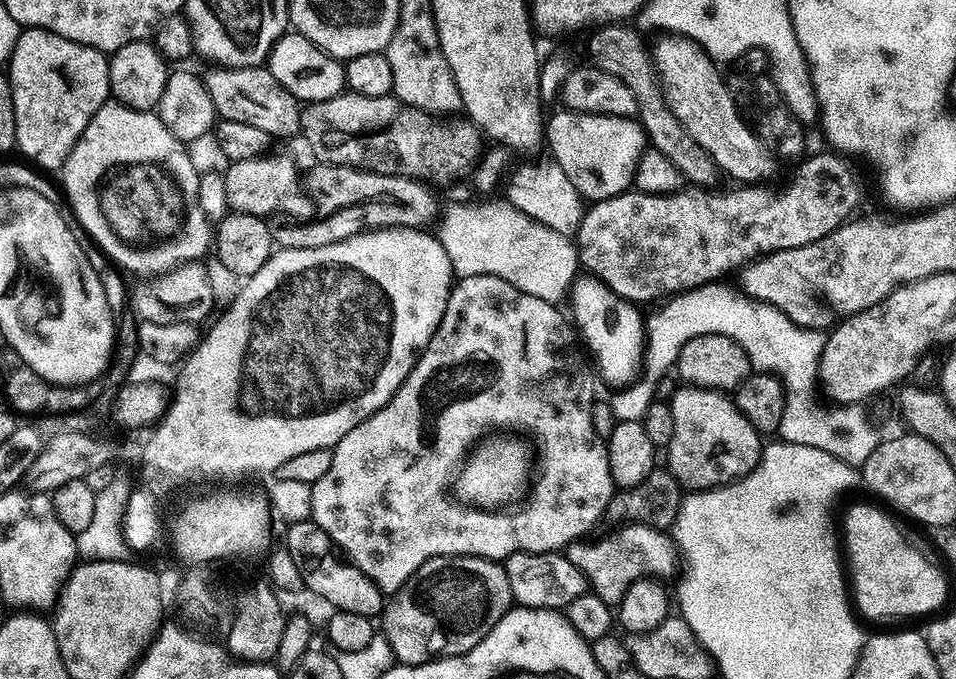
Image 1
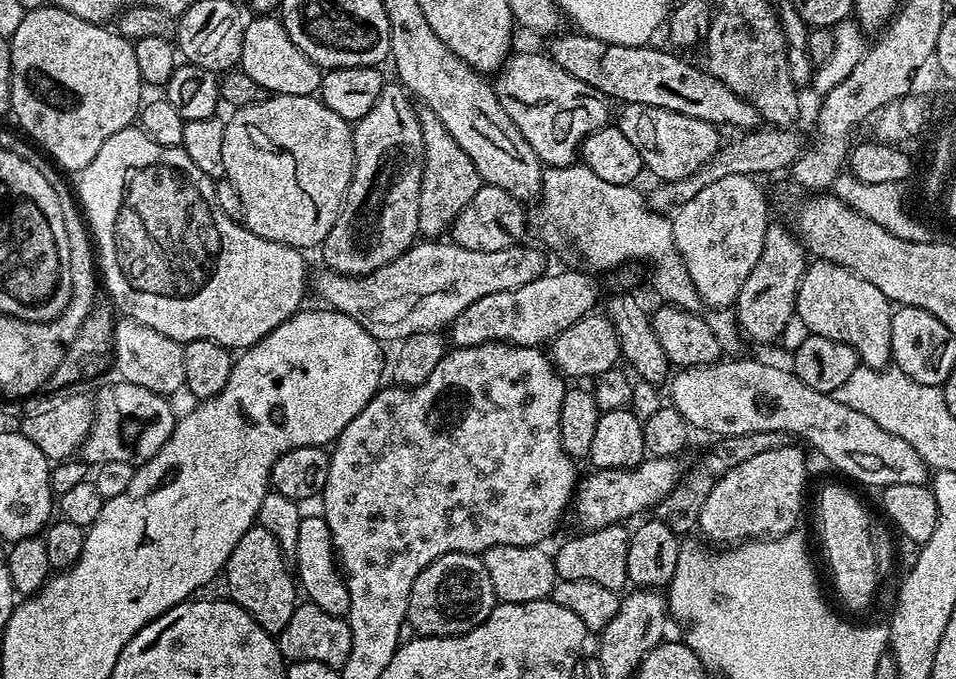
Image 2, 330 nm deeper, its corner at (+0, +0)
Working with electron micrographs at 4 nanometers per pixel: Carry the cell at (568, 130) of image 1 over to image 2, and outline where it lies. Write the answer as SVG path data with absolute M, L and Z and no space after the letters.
M543 51L518 52L509 55L508 59L504 61L504 67L495 77L496 97L498 102L502 102L502 110L506 110L506 114L510 114L510 122L514 122L514 126L518 126L518 130L522 130L522 138L526 138L526 142L530 142L534 154L538 154L541 165L564 168L577 159L584 139L591 132L597 132L599 128L605 127L609 123L609 101L590 86L586 86L586 82L578 82L578 78L574 78L574 74L566 74L566 70L562 70L562 66L554 63Z

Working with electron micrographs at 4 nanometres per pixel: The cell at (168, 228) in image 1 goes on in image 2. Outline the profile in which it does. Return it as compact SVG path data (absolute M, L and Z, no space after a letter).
M139 126L123 128L118 130L118 134L110 134L106 142L102 142L102 150L94 154L94 158L78 174L80 180L74 184L74 192L78 197L79 207L86 217L86 223L90 229L90 235L94 241L95 251L98 253L98 268L102 273L102 284L108 287L108 292L112 295L111 303L117 309L121 308L123 315L130 320L142 322L142 326L150 326L150 330L158 330L158 334L166 334L179 344L189 344L195 340L209 340L218 342L223 348L229 350L247 350L254 346L266 334L270 334L282 322L286 322L295 312L301 311L304 300L304 287L309 287L310 272L304 265L305 253L298 248L291 248L278 242L270 242L258 234L254 234L249 228L244 227L238 220L231 220L218 206L216 201L216 185L213 177L202 174L194 162L185 154L183 147L171 148L162 146L154 142L144 133L144 129Z

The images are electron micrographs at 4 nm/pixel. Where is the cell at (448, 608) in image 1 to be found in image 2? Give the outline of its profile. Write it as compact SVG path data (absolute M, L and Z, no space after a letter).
M446 554L414 578L408 599L408 623L416 636L461 636L488 620L498 601L483 559L476 554Z

